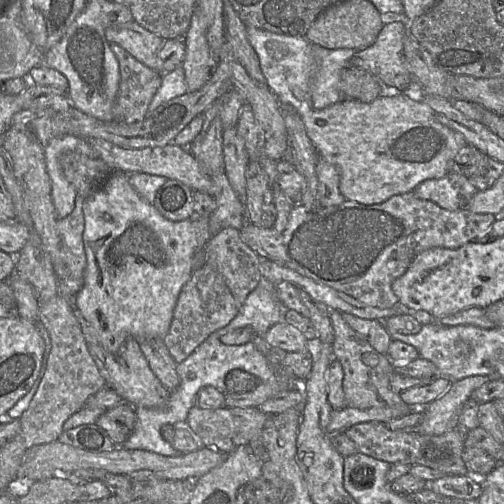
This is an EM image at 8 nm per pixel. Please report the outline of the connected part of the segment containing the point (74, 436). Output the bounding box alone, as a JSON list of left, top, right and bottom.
[58,424,116,453]

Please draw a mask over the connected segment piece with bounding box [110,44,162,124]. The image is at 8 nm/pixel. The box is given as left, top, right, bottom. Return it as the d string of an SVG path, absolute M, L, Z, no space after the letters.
M111 44L118 64L120 82L112 109L114 122L143 121L150 102L162 82L162 74L150 69L117 44Z

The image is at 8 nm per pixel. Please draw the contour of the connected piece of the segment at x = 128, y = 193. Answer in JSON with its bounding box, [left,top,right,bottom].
[73,171,211,352]

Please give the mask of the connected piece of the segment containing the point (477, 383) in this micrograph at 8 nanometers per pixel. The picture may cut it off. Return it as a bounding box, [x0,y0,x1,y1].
[418,375,489,435]

